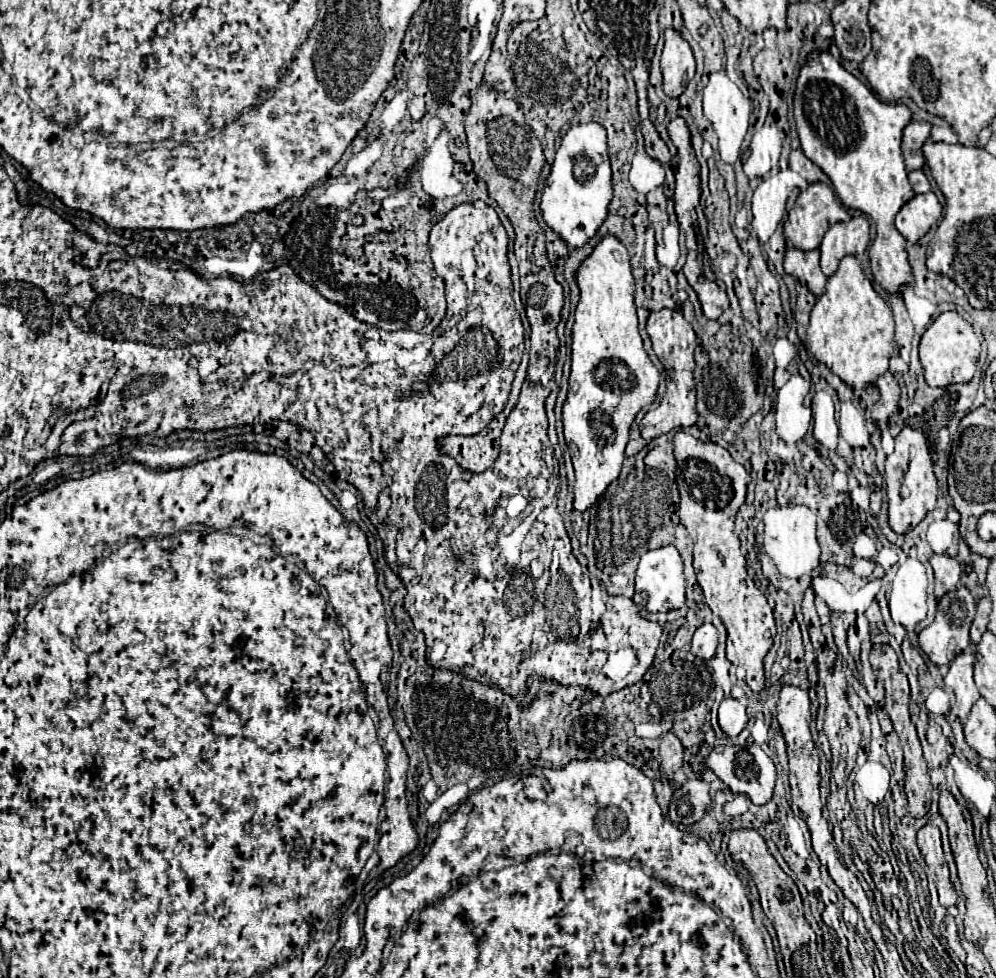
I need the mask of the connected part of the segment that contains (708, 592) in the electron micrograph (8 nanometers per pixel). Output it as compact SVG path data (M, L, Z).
M676 432L672 444L674 458L678 462L678 516L686 530L694 536L694 570L698 584L704 592L706 604L716 616L720 616L728 630L726 658L734 666L742 666L746 670L746 684L752 692L760 692L764 688L762 660L772 646L776 626L766 596L754 586L746 572L746 558L742 556L740 540L734 534L734 516L744 504L750 476L742 464L714 442L702 442L686 432Z

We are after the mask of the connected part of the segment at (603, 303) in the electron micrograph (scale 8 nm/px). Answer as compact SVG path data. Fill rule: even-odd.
M612 234L602 236L602 240L594 246L592 254L578 266L576 282L580 288L580 302L576 308L576 322L572 330L572 372L568 380L568 396L562 406L562 424L576 474L574 508L578 512L584 512L598 500L600 494L606 492L610 482L618 478L624 462L624 448L628 442L630 426L636 414L654 402L660 374L654 362L648 358L642 346L642 338L638 334L638 320L634 308L634 278L630 272L630 256L626 246Z

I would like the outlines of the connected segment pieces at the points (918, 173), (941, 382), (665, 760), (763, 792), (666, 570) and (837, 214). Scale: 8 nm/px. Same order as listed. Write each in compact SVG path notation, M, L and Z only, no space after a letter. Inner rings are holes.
M914 170L914 172L910 172L908 178L910 178L912 190L914 190L916 194L924 194L924 192L930 190L930 182L928 182L928 178L923 170Z
M956 310L942 312L920 340L920 364L924 368L926 384L932 388L968 382L976 372L978 356L980 356L980 342L972 326Z
M666 732L662 736L660 756L662 756L662 770L670 780L674 778L674 772L682 766L682 754L684 754L684 748L680 740L672 732Z
M734 744L716 746L710 752L706 764L714 770L714 774L732 792L746 794L754 804L766 804L772 798L772 790L774 790L774 782L776 782L776 768L774 768L774 762L764 754L764 750L758 744L752 744L752 746L734 746Z
M676 546L648 550L636 570L636 590L648 594L648 612L668 612L684 604L684 564Z
M814 182L798 194L798 198L784 222L784 236L786 236L786 240L790 240L792 246L796 246L800 250L814 250L814 248L818 248L818 244L822 242L822 236L826 234L826 230L832 224L846 222L848 218L850 218L850 214L846 212L846 208L842 204L838 204L834 190L824 182Z

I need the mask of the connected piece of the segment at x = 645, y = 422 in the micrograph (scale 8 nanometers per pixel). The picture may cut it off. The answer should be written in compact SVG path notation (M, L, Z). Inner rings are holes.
M660 310L650 314L646 332L652 340L654 352L664 364L666 370L666 394L658 408L652 408L644 414L640 422L640 432L644 438L656 438L668 434L674 428L692 426L698 420L696 412L696 388L694 388L694 348L696 348L696 334L692 326L686 322L682 312L678 310Z

